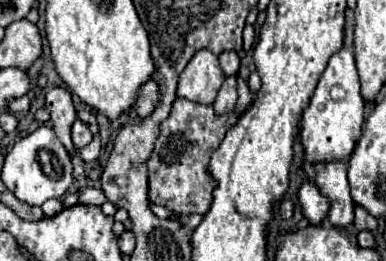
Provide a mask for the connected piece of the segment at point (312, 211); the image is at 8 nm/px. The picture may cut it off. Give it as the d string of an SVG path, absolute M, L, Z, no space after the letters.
M312 183L302 185L298 197L300 197L302 211L304 211L304 215L308 217L310 223L320 223L326 217L326 213L328 213L328 199L320 195L316 185L312 185Z

